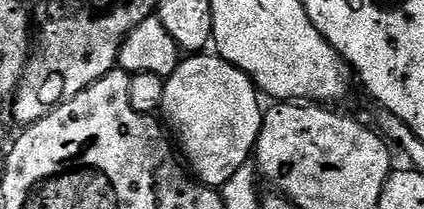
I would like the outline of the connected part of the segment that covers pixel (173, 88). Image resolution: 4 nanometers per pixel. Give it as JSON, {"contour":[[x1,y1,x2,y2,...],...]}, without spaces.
{"contour":[[190,54,179,59,178,69,172,75,165,77,166,85,164,86,160,116,172,136,172,131,174,131,173,139,176,144,176,139,178,139,177,147,180,152,180,147,182,147,181,155,184,160,184,155,186,155,185,163,198,183,221,190,224,182,228,182,228,178,232,178,232,174,236,174,236,170,240,170,240,166,244,166,255,155,258,147,258,135,262,129,264,104,258,101,260,93,248,74,244,74,217,54,206,55]]}

